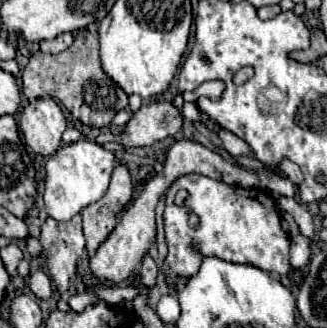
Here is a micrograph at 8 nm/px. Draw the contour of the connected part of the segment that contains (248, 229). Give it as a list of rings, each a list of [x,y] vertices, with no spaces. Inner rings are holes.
[[[185,174],[171,184],[163,218],[169,244],[169,254],[165,258],[165,274],[169,284],[175,284],[181,276],[195,276],[207,256],[217,256],[233,264],[251,264],[255,268],[263,268],[263,272],[271,276],[281,276],[291,270],[289,236],[281,228],[281,216],[275,200],[265,190],[245,190],[201,174]],[[179,190],[187,192],[181,206],[175,204],[175,194]],[[189,214],[199,216],[201,226],[197,230],[189,226]]]

